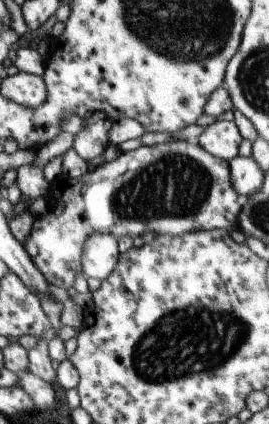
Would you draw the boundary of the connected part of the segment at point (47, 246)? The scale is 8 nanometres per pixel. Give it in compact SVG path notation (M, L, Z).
M171 140L167 143L160 143L149 146L140 146L135 150L128 152L122 152L120 155L111 162L105 162L101 167L97 169L92 169L89 173L85 173L78 178L73 178L70 175L59 174L57 179L50 181L47 190L47 201L49 203L49 213L48 211L41 211L38 216L35 216L30 234L26 240L20 241L23 245L23 249L27 251L31 261L41 270L41 273L45 276L48 282L53 285L65 289L73 287L73 283L77 276L82 273L81 259L82 247L85 245L85 241L89 239L89 235L93 233L102 233L113 235L119 239L120 237L129 236L130 238L141 237L145 232L153 231L158 235L181 235L190 231L199 230L225 230L231 232L238 229L239 213L241 213L242 201L239 197L239 193L233 189L233 184L230 178L230 167L229 162L225 159L215 157L209 152L205 151L201 145L192 145L186 140Z

